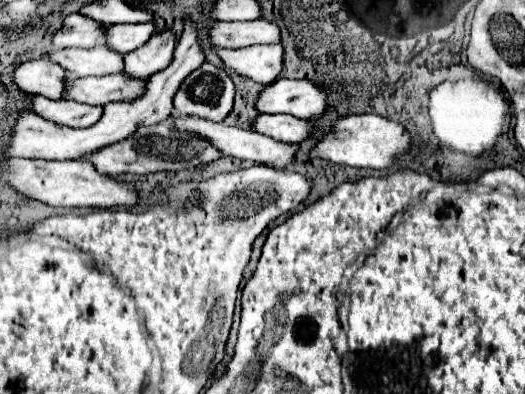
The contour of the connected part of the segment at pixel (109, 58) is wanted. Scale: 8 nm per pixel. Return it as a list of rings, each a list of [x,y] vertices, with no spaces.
[[[104,46],[94,48],[64,48],[48,52],[44,58],[62,66],[70,76],[84,78],[84,76],[106,76],[120,72],[122,54],[112,52]]]

